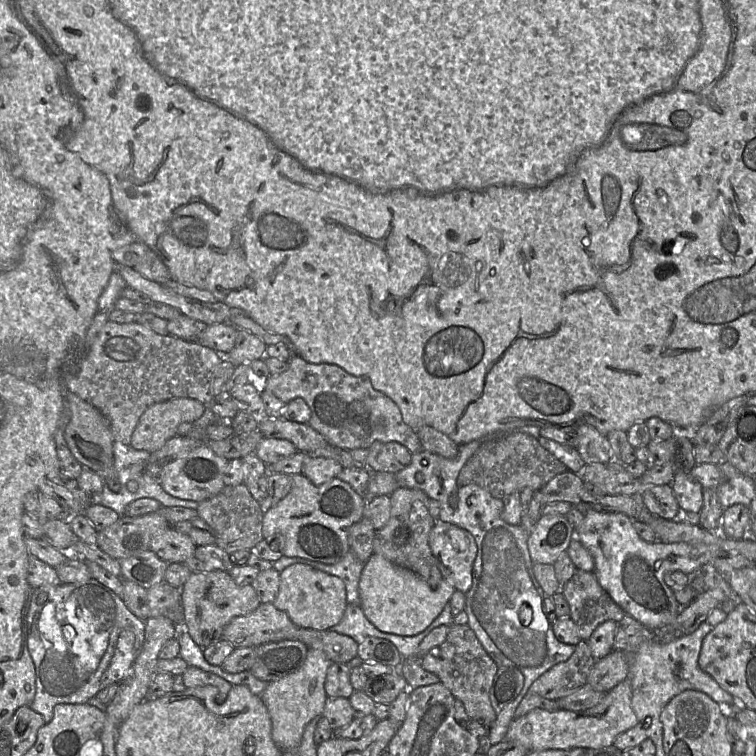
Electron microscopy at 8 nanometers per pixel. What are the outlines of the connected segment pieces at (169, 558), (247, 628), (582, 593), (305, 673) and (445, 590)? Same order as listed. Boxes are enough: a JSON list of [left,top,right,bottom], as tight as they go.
[[150,526,196,563],[222,603,296,648],[561,569,626,640],[261,648,331,752],[359,553,454,636]]

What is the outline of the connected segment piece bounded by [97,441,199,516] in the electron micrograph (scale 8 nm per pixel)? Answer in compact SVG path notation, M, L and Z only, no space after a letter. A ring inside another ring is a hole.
M114 441L114 470L117 473L118 482L120 482L120 490L118 492L112 491L109 486L103 482L103 487L100 495L97 497L97 502L103 506L109 507L116 511L120 516L124 515L126 507L133 501L140 498L152 498L160 502L162 508L168 508L172 506L180 506L185 508L196 509L198 502L180 499L168 494L161 484L154 482L148 477L144 476L144 468L148 463L150 452L145 450L137 450L122 442Z

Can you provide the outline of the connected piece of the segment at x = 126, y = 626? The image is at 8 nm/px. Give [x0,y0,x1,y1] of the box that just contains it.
[27,578,145,723]

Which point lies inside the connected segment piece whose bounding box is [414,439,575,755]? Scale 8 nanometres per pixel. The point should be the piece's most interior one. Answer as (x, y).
(504, 605)

